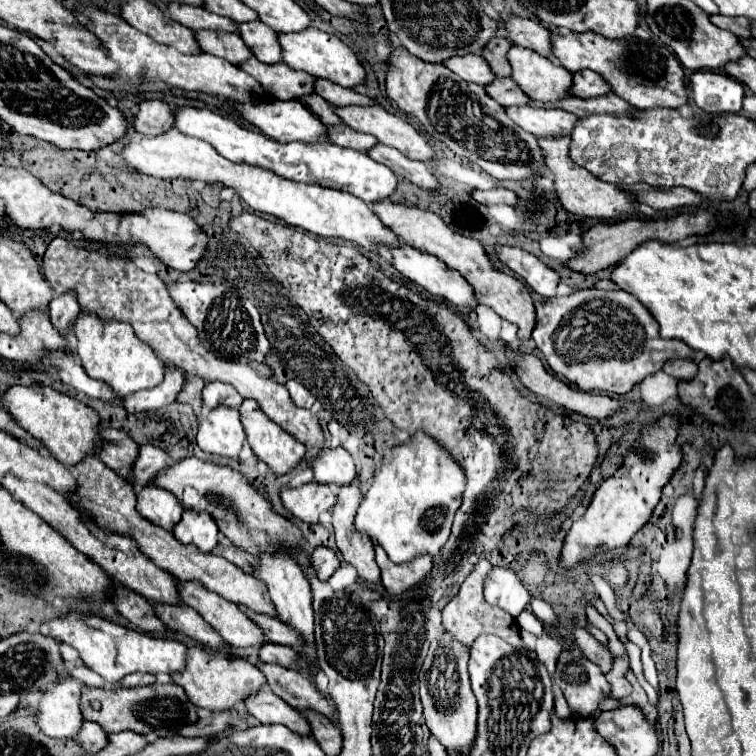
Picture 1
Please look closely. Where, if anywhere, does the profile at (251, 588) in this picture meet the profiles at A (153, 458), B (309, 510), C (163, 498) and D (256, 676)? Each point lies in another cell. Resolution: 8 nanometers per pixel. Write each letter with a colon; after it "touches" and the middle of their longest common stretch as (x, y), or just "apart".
A: touches (134, 486)
B: apart
C: touches (146, 518)
D: apart

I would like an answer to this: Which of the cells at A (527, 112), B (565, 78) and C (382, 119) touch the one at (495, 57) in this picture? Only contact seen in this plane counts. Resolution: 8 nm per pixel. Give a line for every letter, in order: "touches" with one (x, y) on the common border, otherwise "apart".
A: apart
B: touches (508, 60)
C: apart

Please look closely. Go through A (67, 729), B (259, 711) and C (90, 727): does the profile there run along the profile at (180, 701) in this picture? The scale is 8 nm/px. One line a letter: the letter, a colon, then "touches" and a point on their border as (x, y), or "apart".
A: touches (79, 703)
B: apart
C: touches (99, 724)

